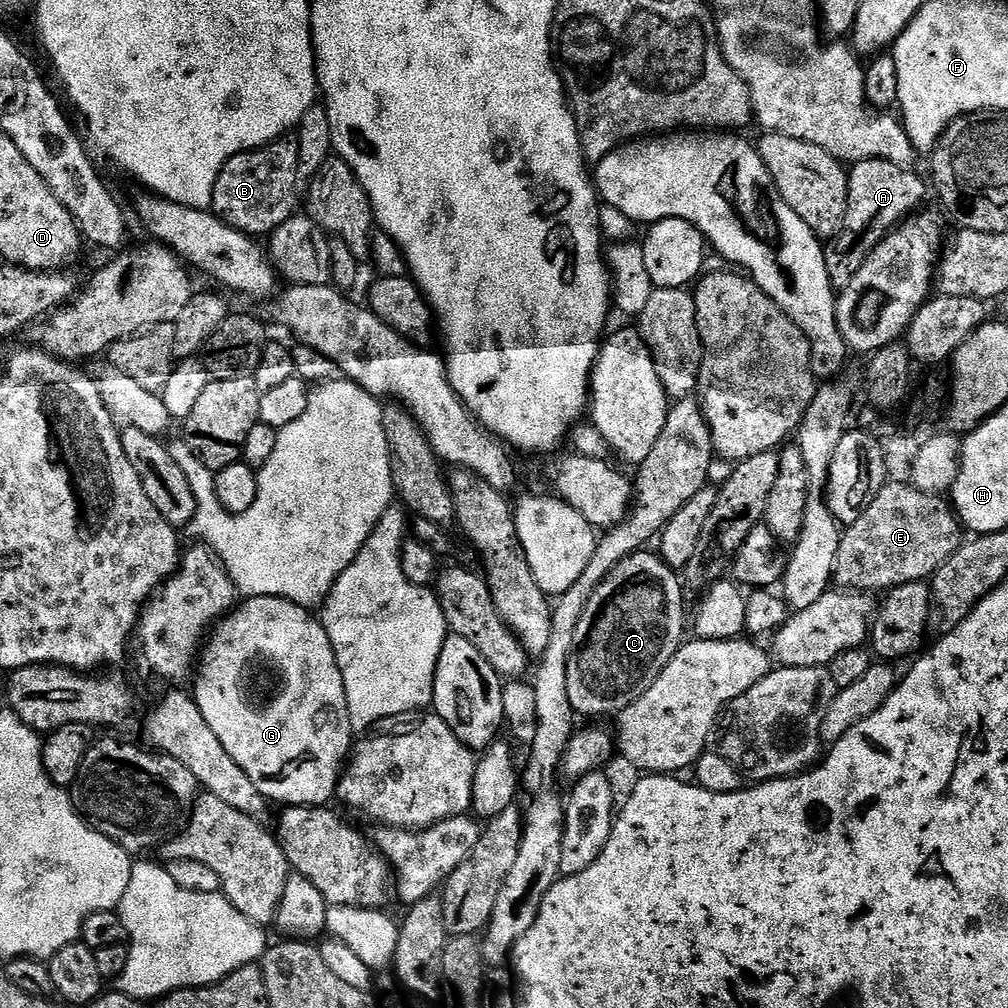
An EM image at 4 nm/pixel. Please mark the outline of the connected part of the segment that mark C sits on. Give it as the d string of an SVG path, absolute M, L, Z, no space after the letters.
M648 550L633 552L627 556L622 562L618 562L618 566L614 566L614 570L610 570L610 574L606 574L606 578L592 592L592 596L588 599L588 605L585 606L581 620L578 622L576 630L575 651L568 661L568 677L566 678L566 686L568 687L569 702L573 713L581 716L608 716L619 714L634 703L642 694L646 694L646 690L650 690L650 686L658 678L658 674L670 662L670 658L674 658L676 651L680 649L680 645L685 643L684 636L684 596L685 589L682 587L682 580L673 569L669 568L659 555L648 553Z

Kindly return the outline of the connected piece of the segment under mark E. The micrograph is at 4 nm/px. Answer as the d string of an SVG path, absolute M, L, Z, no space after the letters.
M885 483L875 489L874 495L864 505L863 512L857 521L843 529L838 546L838 558L834 580L841 589L859 592L861 594L883 593L889 588L897 588L903 584L924 582L931 577L954 554L962 543L961 525L958 523L953 509L944 504L939 495L931 496L918 491L911 483Z

